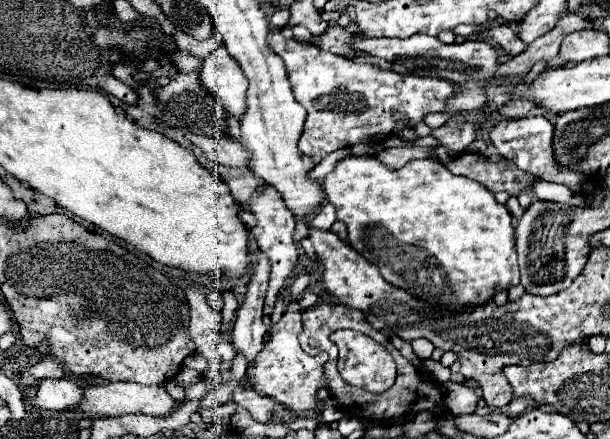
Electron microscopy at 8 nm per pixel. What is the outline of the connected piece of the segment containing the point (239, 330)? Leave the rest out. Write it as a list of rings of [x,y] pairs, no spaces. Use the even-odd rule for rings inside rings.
[[[258,252],[258,262],[248,286],[248,292],[244,296],[242,306],[236,312],[236,322],[232,328],[232,344],[234,348],[252,362],[256,354],[264,348],[264,334],[268,332],[268,326],[262,322],[262,306],[264,296],[268,288],[268,274],[270,274],[270,262],[268,258]]]

